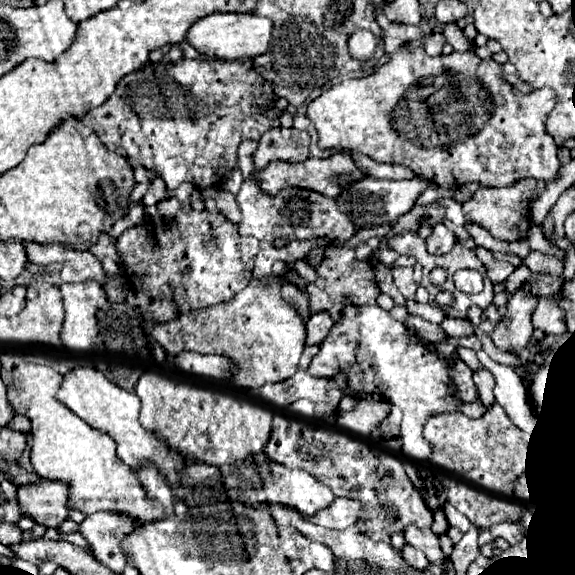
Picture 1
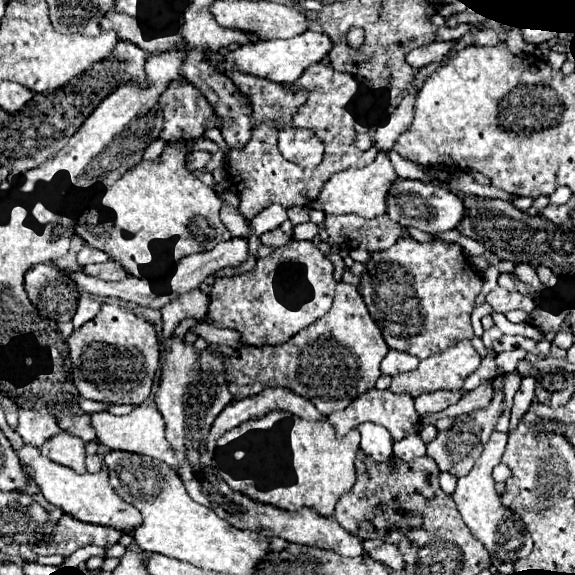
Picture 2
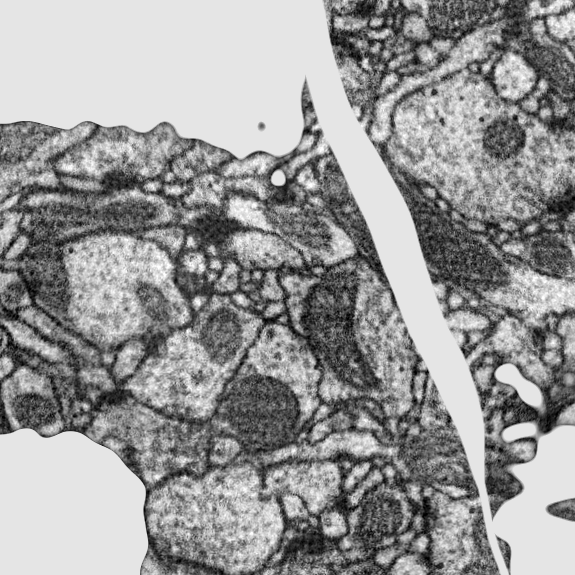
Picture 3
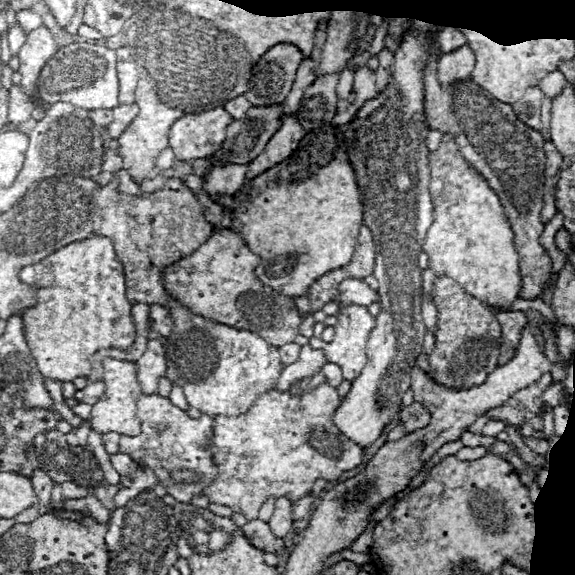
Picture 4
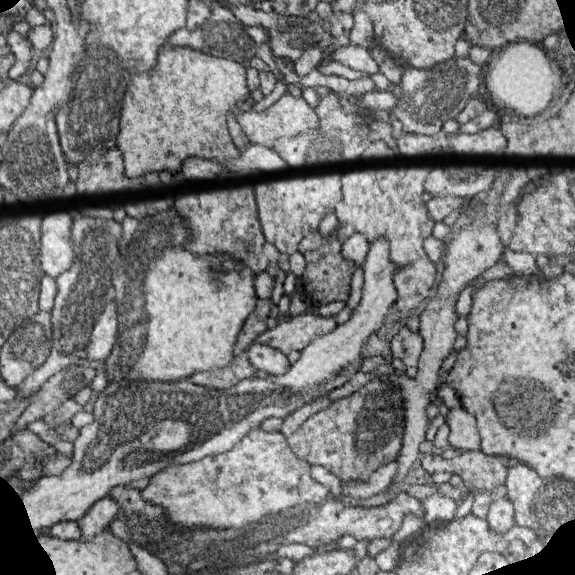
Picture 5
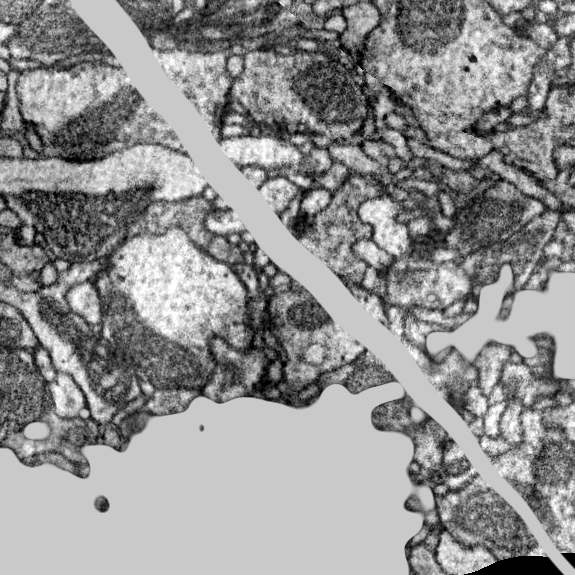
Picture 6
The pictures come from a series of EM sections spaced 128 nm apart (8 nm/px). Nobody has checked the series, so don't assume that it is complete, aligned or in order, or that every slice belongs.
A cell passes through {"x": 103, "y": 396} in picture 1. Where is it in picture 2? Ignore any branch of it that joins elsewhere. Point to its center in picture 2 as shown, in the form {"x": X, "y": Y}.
{"x": 144, "y": 432}

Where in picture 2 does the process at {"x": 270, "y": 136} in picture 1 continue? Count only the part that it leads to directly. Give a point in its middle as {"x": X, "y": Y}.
{"x": 396, "y": 123}

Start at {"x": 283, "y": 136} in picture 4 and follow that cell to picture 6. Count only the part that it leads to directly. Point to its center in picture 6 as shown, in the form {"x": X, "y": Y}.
{"x": 84, "y": 299}

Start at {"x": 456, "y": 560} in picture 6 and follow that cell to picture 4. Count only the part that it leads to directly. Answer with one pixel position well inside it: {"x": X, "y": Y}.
{"x": 4, "y": 495}

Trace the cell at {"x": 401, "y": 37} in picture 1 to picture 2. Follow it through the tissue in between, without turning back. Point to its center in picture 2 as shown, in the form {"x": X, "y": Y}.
{"x": 436, "y": 51}

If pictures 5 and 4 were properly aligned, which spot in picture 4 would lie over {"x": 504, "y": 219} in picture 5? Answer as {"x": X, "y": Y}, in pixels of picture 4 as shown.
{"x": 319, "y": 560}

